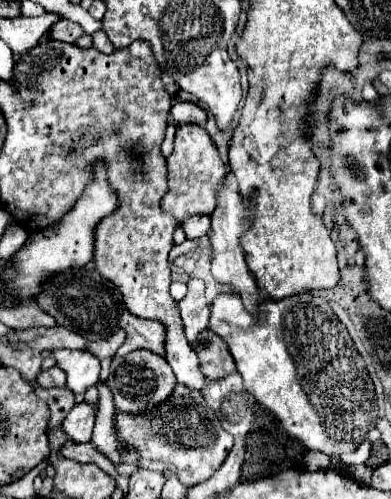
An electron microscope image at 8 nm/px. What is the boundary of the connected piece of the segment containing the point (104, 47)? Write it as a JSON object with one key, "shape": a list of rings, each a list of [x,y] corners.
{"shape":[[[103,31],[93,33],[93,43],[95,43],[95,47],[97,47],[101,53],[113,53],[113,51],[115,51],[115,47],[111,45],[111,41],[107,39],[107,35],[105,35]]]}

